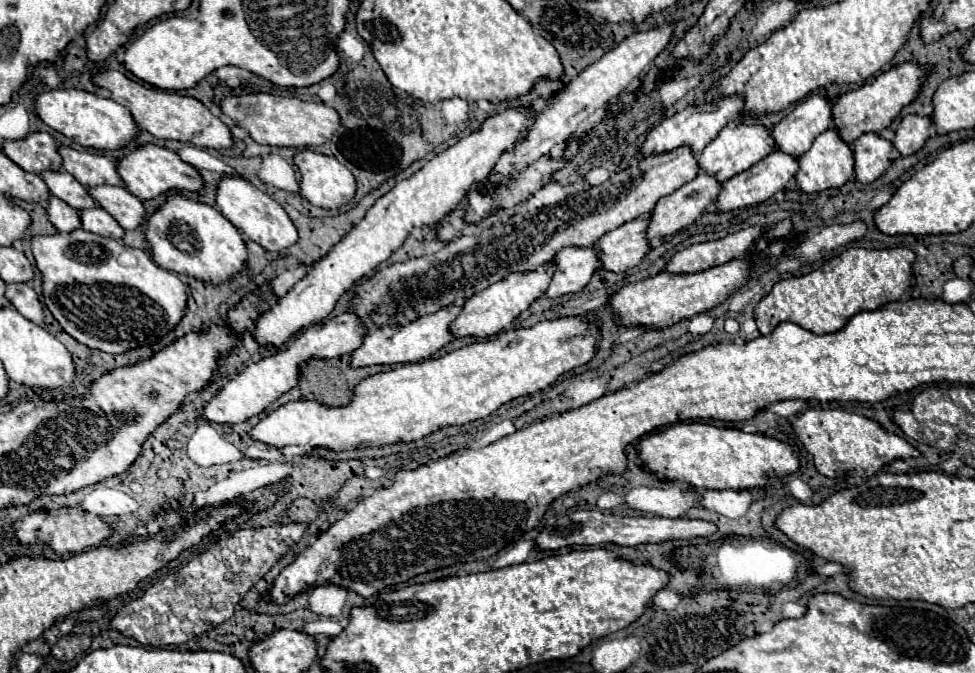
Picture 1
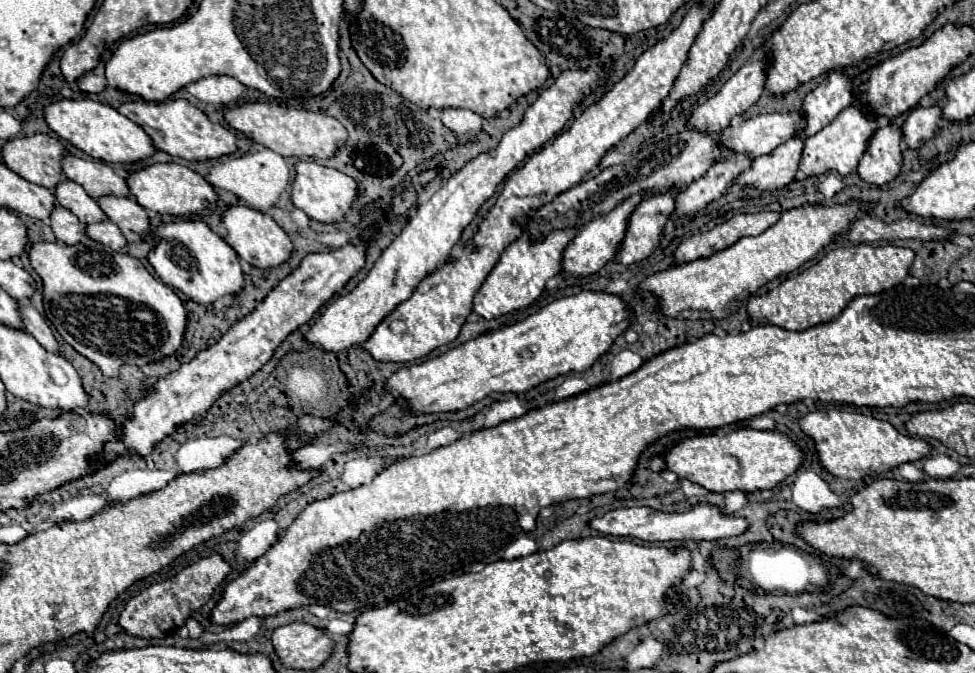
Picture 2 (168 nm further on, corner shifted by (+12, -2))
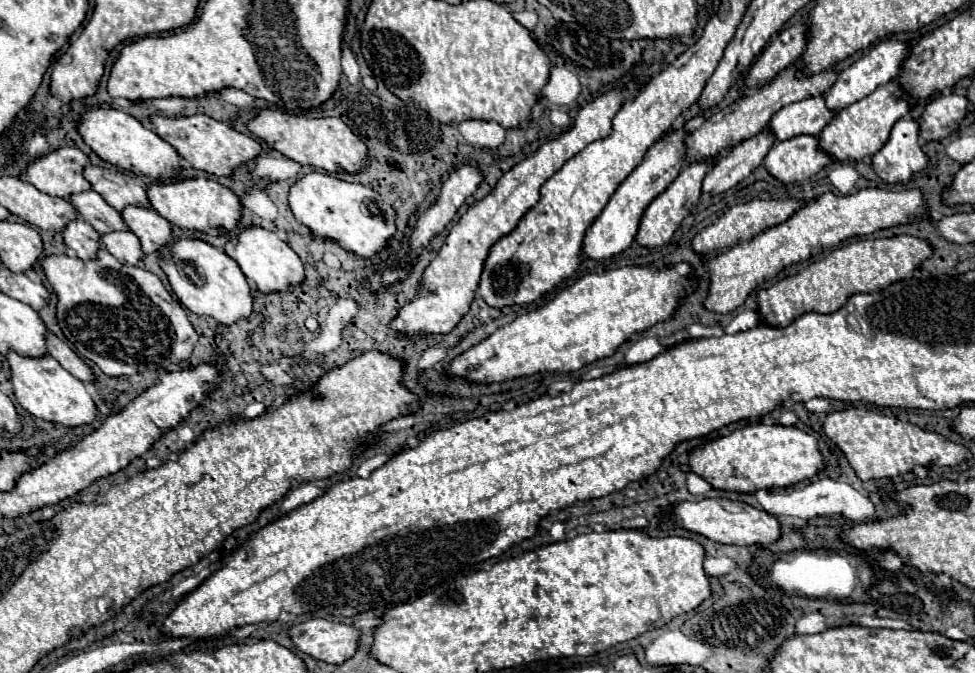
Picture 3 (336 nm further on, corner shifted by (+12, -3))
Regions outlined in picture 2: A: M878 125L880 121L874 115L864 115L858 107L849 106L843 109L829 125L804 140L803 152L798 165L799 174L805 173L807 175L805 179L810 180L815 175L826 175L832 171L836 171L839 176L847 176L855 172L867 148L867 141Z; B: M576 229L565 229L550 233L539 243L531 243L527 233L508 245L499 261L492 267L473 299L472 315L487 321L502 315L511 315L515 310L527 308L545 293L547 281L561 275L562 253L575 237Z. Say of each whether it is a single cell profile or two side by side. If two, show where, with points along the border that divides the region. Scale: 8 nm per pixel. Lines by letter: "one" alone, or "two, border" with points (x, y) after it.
A: one
B: one

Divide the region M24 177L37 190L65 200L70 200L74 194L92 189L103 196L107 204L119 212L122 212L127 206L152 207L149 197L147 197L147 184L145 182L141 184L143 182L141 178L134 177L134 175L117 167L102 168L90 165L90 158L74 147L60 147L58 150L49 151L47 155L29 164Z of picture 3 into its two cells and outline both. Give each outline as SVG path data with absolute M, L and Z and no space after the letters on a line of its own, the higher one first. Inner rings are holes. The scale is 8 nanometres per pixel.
M60 147L29 164L25 180L37 190L70 200L74 194L91 189L83 176L83 169L90 165L90 158L74 147Z
M88 165L83 169L83 176L91 183L91 189L103 196L107 204L122 212L127 206L151 208L147 197L147 184L134 175L122 169L102 168Z

